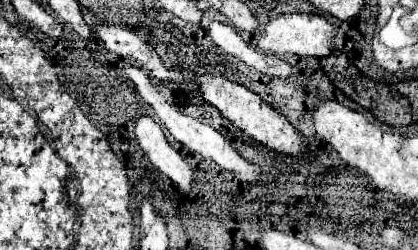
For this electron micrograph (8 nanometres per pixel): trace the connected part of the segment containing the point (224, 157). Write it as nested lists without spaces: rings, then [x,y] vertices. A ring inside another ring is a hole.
[[[139,63],[135,66],[127,66],[123,68],[123,73],[129,78],[135,85],[136,91],[138,95],[141,95],[141,98],[149,103],[149,106],[153,109],[159,120],[161,121],[161,125],[171,133],[171,137],[175,139],[175,141],[179,141],[181,145],[185,145],[187,149],[191,149],[191,151],[195,151],[195,153],[199,153],[203,159],[209,159],[209,161],[213,161],[213,163],[217,163],[219,167],[223,167],[223,169],[227,169],[227,171],[233,171],[235,175],[237,175],[237,179],[241,181],[241,183],[255,183],[257,181],[257,177],[259,177],[259,167],[255,167],[255,165],[251,165],[251,163],[247,163],[235,149],[233,149],[233,145],[229,143],[229,139],[227,137],[223,137],[219,131],[215,131],[213,127],[209,127],[209,125],[205,125],[205,123],[201,123],[199,119],[193,119],[193,117],[189,117],[189,115],[183,115],[183,112],[177,109],[176,104],[176,95],[175,95],[175,105],[169,104],[167,100],[161,95],[156,86],[152,84],[152,77],[150,72],[145,70],[140,66]]]

